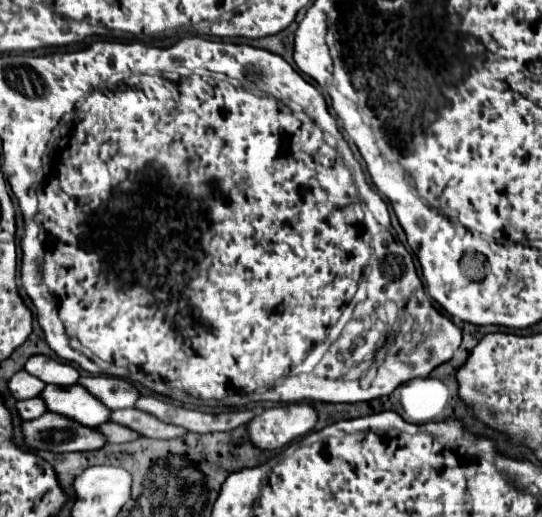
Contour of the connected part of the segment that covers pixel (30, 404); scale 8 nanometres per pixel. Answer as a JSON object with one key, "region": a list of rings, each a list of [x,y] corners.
{"region":[[[40,396],[30,398],[30,400],[20,400],[20,402],[16,402],[16,408],[18,408],[18,414],[20,414],[22,420],[34,420],[34,418],[38,418],[46,412],[44,400]]]}

